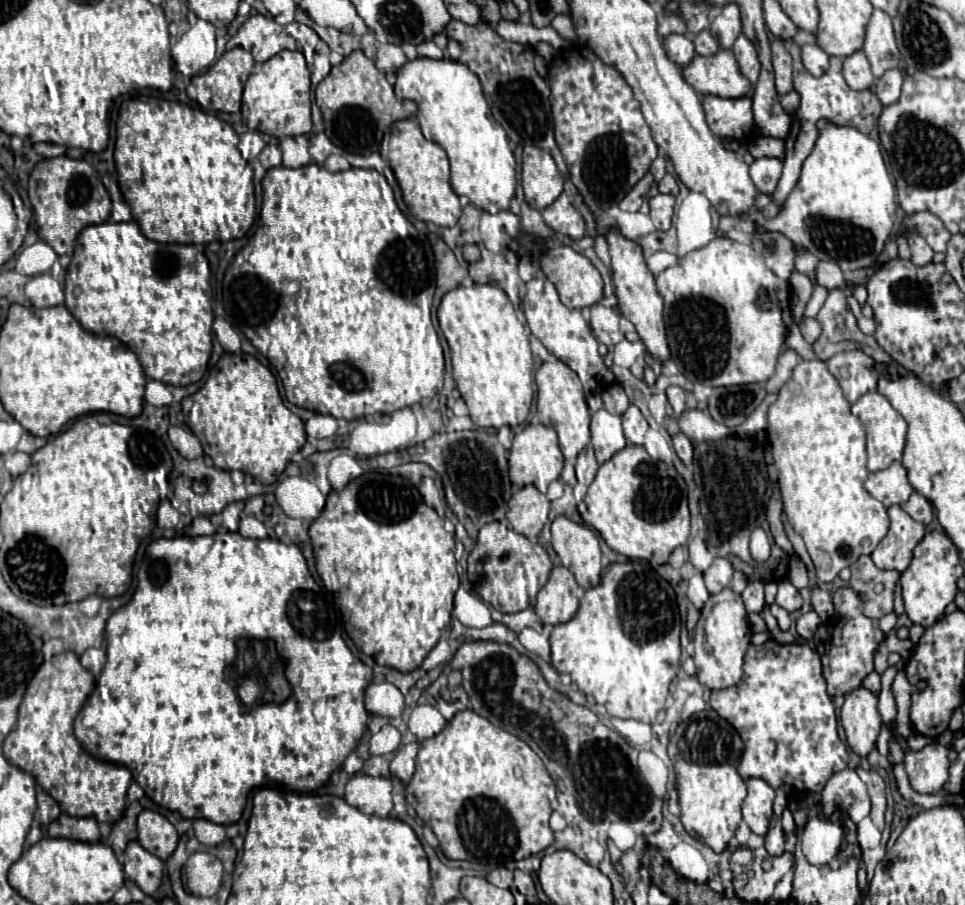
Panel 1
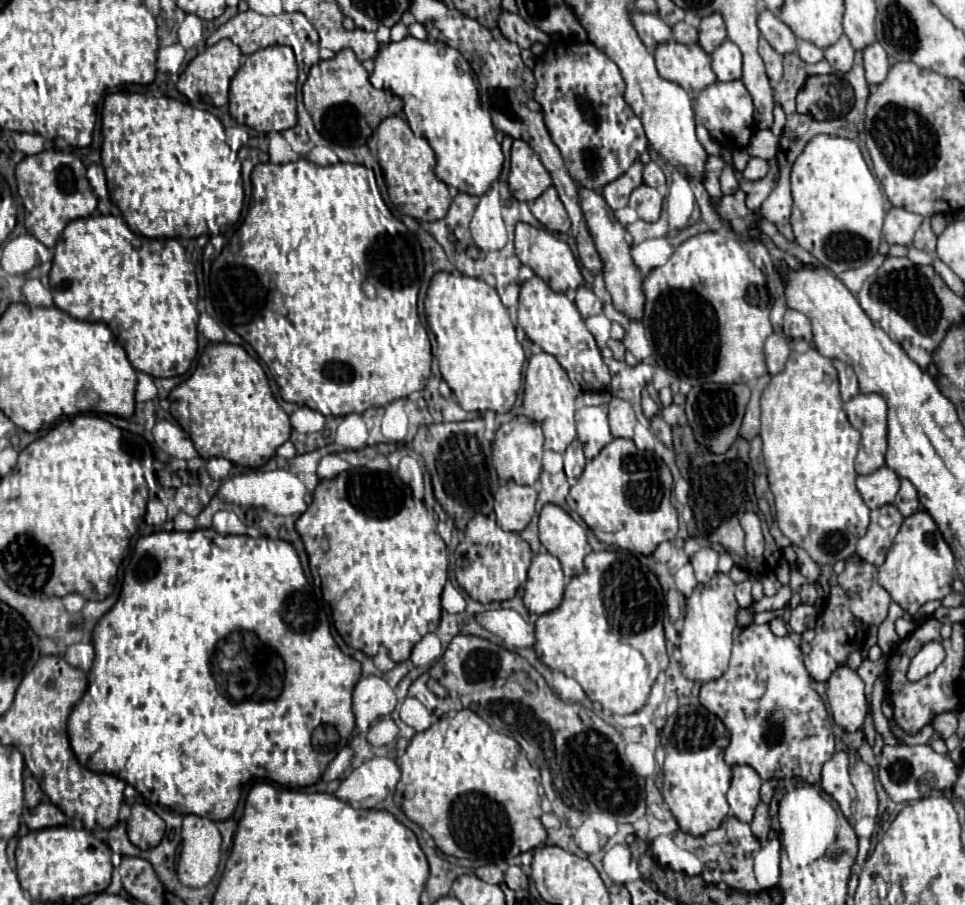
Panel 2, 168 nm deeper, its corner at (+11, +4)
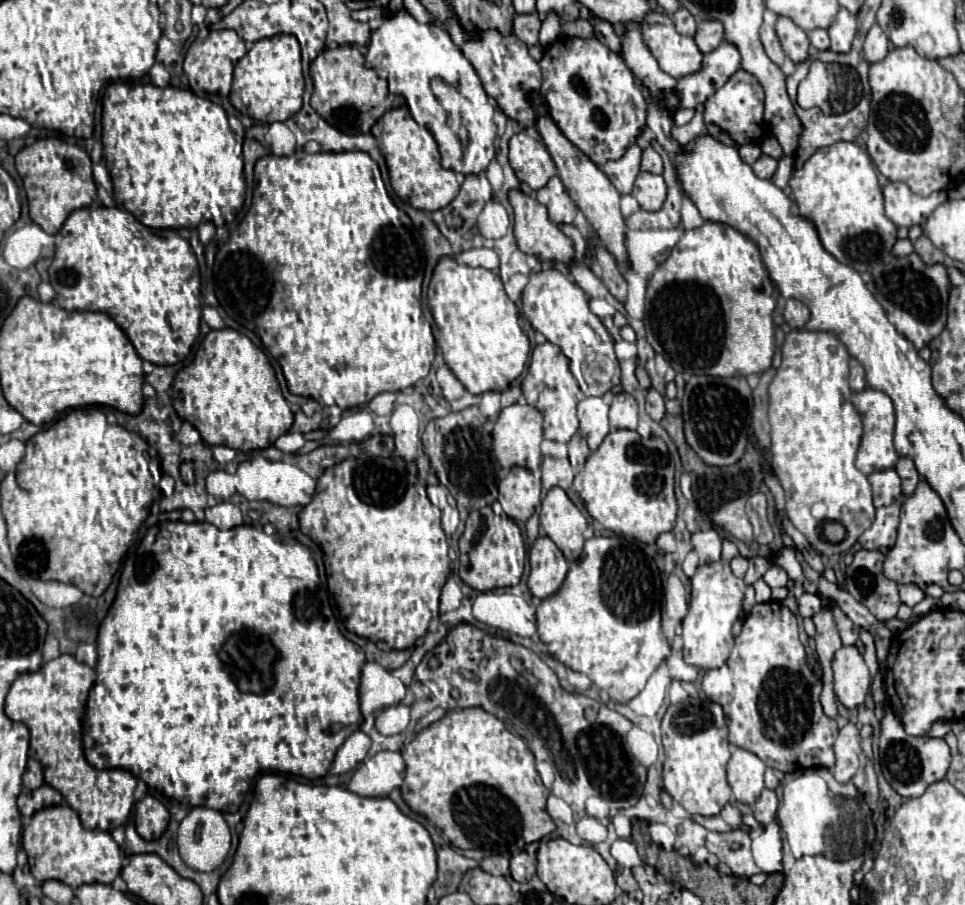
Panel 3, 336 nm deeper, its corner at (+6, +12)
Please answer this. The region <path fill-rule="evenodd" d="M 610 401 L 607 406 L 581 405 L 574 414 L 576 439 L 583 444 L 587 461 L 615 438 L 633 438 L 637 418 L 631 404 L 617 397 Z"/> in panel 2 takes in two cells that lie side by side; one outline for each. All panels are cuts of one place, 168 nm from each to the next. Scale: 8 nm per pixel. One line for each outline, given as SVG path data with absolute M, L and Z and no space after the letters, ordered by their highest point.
M613 397L608 403L608 423L613 438L633 438L633 428L637 424L631 404Z
M581 405L574 414L576 439L583 444L585 459L592 460L611 440L614 440L608 423L608 407Z

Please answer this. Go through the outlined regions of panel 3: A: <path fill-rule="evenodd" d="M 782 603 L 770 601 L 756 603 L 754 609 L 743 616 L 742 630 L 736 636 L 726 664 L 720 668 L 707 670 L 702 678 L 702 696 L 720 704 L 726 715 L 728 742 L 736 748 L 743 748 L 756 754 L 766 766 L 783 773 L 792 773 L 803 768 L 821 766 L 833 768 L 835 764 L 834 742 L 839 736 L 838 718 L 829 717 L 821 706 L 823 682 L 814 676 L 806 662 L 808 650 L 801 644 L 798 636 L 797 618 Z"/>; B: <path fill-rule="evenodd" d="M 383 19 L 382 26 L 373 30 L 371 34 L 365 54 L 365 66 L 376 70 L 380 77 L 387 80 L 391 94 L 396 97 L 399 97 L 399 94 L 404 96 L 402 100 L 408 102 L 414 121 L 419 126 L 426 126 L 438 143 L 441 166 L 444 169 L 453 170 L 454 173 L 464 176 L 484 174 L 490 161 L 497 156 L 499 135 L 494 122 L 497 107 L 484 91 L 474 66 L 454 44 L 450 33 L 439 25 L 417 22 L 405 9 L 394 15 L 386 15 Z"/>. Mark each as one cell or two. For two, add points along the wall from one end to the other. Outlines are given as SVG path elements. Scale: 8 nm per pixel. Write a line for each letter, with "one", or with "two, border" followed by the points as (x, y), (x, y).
A: one
B: one

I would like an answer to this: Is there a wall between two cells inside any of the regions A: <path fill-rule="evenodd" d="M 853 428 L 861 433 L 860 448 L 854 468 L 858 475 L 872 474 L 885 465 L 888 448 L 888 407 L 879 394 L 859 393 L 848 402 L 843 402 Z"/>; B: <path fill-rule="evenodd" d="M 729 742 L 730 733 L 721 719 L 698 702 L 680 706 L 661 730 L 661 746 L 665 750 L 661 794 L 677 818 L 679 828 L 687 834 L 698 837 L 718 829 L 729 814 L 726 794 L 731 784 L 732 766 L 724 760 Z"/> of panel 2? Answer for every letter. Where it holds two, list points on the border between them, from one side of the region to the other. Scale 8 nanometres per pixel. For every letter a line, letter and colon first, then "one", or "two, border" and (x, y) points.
A: one
B: one

